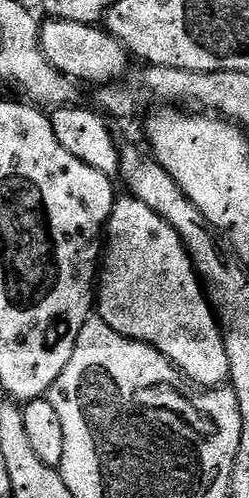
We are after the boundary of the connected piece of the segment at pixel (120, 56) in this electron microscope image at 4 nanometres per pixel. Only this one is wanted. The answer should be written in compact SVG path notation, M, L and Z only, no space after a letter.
M46 20L41 23L40 37L44 56L48 56L53 66L72 79L83 78L86 82L94 82L93 84L105 84L127 73L128 51L126 47L97 25L89 22Z

